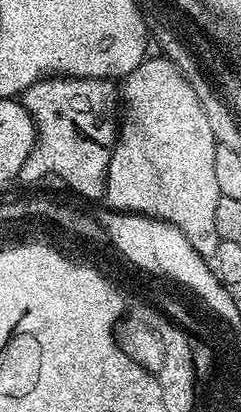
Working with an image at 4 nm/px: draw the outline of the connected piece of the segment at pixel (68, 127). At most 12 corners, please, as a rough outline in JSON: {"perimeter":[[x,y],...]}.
{"perimeter":[[73,75],[22,92],[36,144],[19,182],[53,171],[104,199],[118,87]]}

